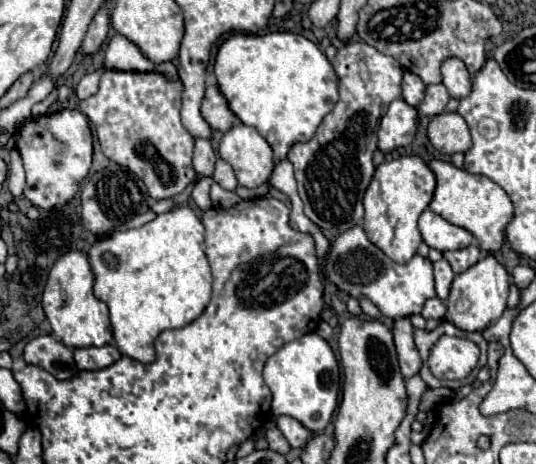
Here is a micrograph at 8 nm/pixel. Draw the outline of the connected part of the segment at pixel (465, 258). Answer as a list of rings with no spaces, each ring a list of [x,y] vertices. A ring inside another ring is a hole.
[[[476,246],[464,248],[464,250],[448,250],[448,252],[444,252],[444,258],[450,262],[452,270],[456,274],[460,274],[460,272],[464,272],[470,266],[470,262],[476,264],[480,260],[480,250]]]

